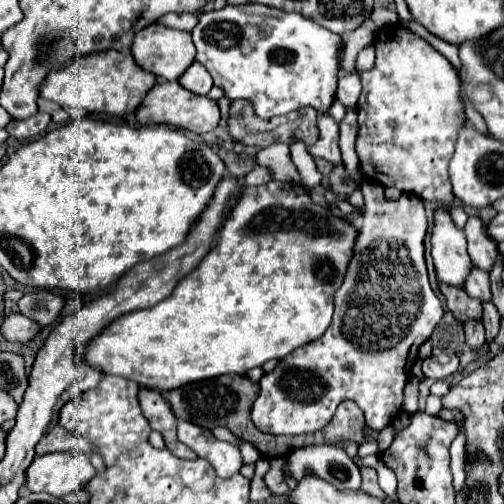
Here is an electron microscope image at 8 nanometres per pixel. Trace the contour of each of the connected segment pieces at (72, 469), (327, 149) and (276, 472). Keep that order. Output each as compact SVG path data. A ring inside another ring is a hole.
M83 453L37 455L27 471L27 489L63 497L81 491L95 475L95 467Z
M323 113L323 115L319 115L317 123L319 123L319 141L309 147L309 153L313 157L321 157L333 165L339 165L341 153L339 153L339 125L337 125L337 121L329 113Z
M277 457L277 459L271 459L271 469L269 473L263 477L267 487L273 491L273 495L287 495L289 493L289 487L283 479L283 473L281 473L281 467L283 467L283 461L287 457Z

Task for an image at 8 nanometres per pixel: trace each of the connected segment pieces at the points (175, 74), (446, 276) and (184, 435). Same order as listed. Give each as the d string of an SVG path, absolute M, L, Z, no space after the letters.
M153 23L153 25L141 29L133 37L131 55L135 57L135 61L141 69L157 75L159 79L177 81L181 77L181 73L195 61L195 45L187 31L177 31L177 29L169 29L161 23Z
M437 209L435 225L431 229L431 255L437 279L445 285L463 289L471 273L471 259L467 255L467 239L463 229L457 229L445 209Z
M179 421L177 433L179 441L185 443L191 451L195 451L201 459L207 459L219 477L229 479L243 467L243 457L239 449L233 443L215 439L209 429Z

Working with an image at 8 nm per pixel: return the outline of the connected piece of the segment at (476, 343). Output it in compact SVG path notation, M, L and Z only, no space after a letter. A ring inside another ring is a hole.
M469 321L465 323L465 341L473 351L479 351L485 345L485 331L483 331L483 323L477 321Z

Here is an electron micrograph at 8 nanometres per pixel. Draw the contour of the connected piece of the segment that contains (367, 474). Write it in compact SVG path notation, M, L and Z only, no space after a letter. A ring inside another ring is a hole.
M361 467L361 475L363 475L363 485L361 489L367 493L367 495L373 495L377 499L385 499L386 495L381 491L379 483L377 483L377 471L371 469L371 467Z

